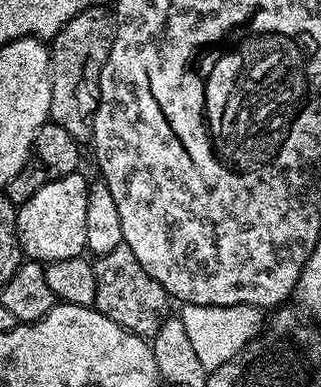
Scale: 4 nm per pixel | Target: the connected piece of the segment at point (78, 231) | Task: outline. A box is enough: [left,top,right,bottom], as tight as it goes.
[16,172,89,264]

